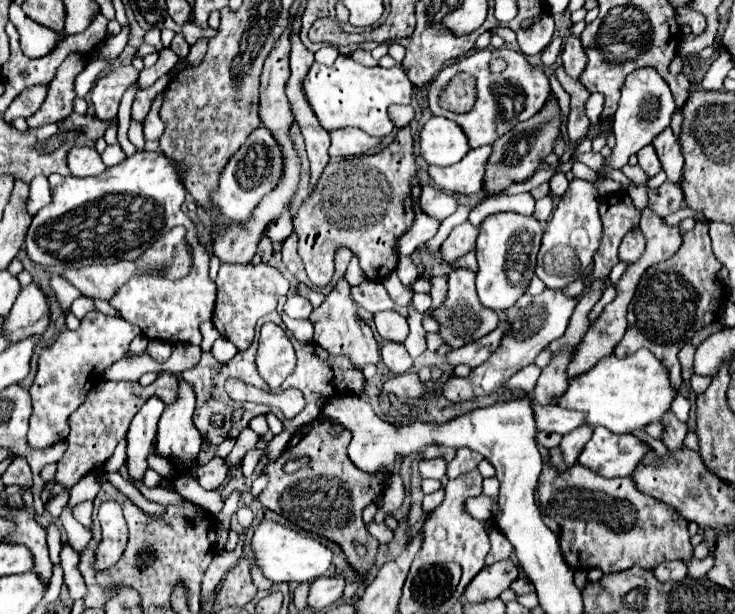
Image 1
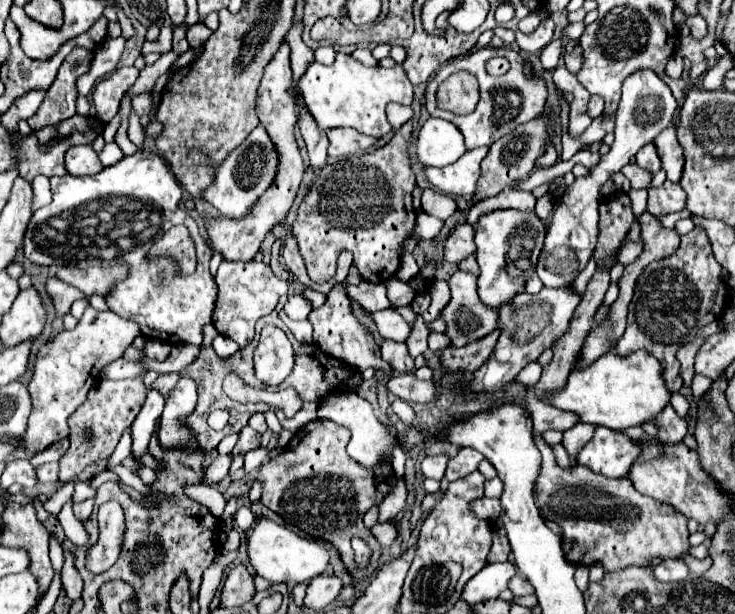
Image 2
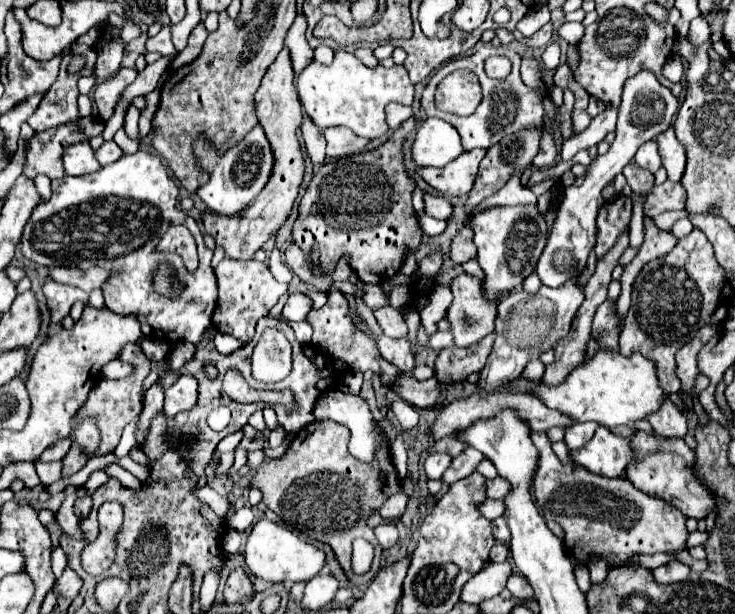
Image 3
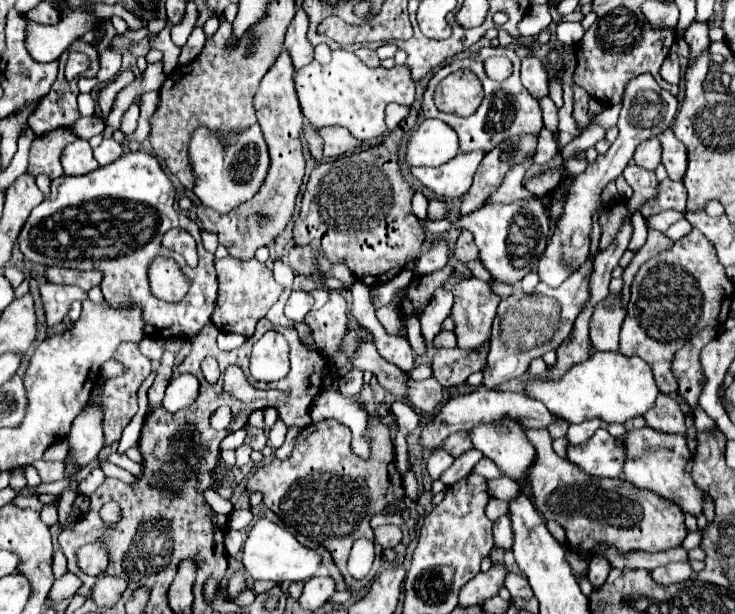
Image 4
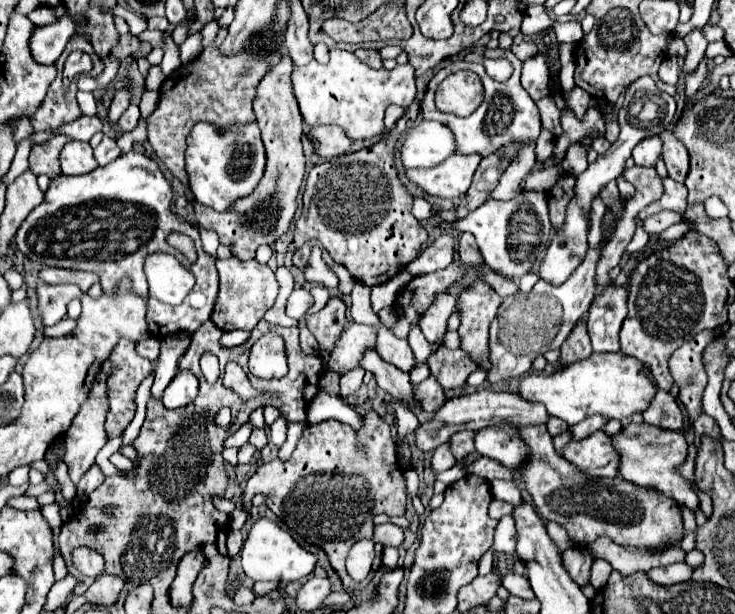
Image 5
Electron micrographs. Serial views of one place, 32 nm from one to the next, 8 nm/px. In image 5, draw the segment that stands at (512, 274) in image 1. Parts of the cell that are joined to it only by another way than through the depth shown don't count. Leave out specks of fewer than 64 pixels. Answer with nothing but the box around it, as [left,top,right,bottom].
[454,188,552,278]

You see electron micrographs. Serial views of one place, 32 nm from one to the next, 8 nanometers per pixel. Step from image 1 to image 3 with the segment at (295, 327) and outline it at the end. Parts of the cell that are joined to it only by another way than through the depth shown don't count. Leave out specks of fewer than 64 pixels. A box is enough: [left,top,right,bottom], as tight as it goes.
[284,317,313,344]

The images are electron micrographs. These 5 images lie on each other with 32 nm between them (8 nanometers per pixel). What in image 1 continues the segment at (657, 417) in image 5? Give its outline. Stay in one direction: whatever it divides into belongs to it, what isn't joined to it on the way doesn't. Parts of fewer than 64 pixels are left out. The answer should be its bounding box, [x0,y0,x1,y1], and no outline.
[660,410,688,448]

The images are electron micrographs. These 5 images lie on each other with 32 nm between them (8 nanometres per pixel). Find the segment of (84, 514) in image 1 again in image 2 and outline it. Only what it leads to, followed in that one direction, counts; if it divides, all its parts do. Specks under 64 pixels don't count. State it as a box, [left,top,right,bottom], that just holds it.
[74,498,92,522]

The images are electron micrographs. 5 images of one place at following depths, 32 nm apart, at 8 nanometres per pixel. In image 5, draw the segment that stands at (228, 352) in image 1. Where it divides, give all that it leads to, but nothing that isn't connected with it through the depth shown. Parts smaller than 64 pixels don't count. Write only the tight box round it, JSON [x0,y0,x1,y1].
[222,330,250,346]

